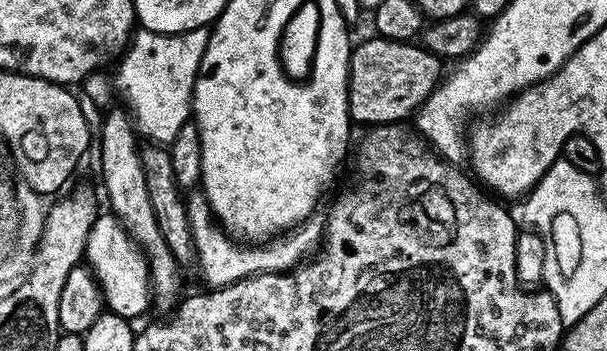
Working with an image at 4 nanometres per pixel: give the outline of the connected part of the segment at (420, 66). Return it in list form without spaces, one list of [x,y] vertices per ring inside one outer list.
[[[372,35],[371,40],[363,40],[351,50],[351,69],[347,89],[351,91],[349,98],[349,114],[356,125],[374,126],[376,124],[394,124],[406,121],[419,107],[426,105],[431,99],[433,90],[441,83],[445,75],[444,61],[430,52],[429,49],[415,42],[406,40],[384,40],[381,36]]]

